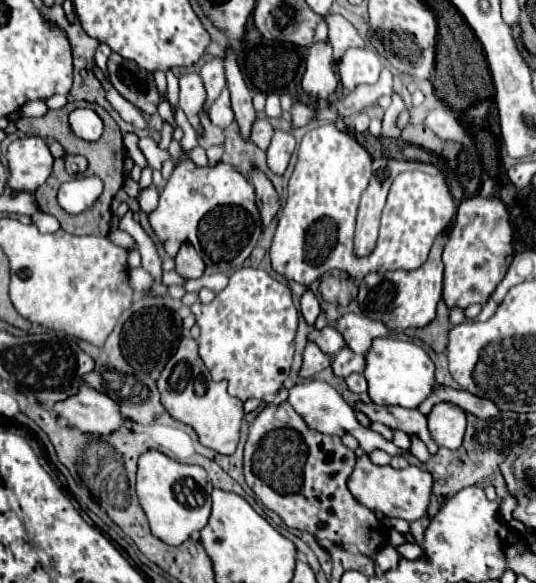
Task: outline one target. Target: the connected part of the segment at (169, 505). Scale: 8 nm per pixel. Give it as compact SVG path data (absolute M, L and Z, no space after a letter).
M156 449L146 451L138 459L136 493L148 515L152 535L168 545L184 543L194 531L200 531L208 523L212 487L206 481L206 471L198 465L178 463Z

